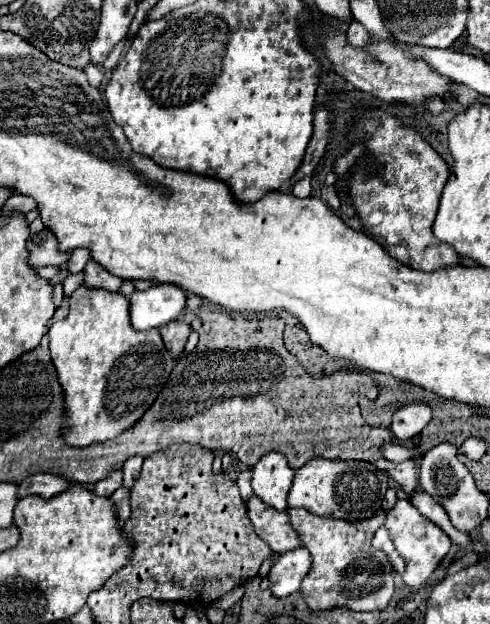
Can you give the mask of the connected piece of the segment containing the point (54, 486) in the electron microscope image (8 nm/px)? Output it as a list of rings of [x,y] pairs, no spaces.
[[[32,475],[32,477],[24,479],[18,485],[18,497],[40,495],[44,499],[50,499],[56,493],[62,493],[64,489],[68,489],[68,481],[64,481],[64,477],[58,477],[58,475]]]

